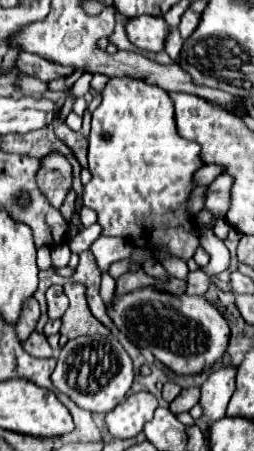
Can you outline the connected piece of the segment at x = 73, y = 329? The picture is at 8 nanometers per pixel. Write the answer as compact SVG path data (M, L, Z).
M68 282L64 284L64 294L68 296L70 300L70 306L66 310L66 314L62 316L62 328L60 328L60 334L68 336L68 338L78 338L78 336L94 336L94 334L100 334L100 336L108 336L110 330L98 322L88 304L86 304L86 296L84 296L84 284L74 284L74 282Z

